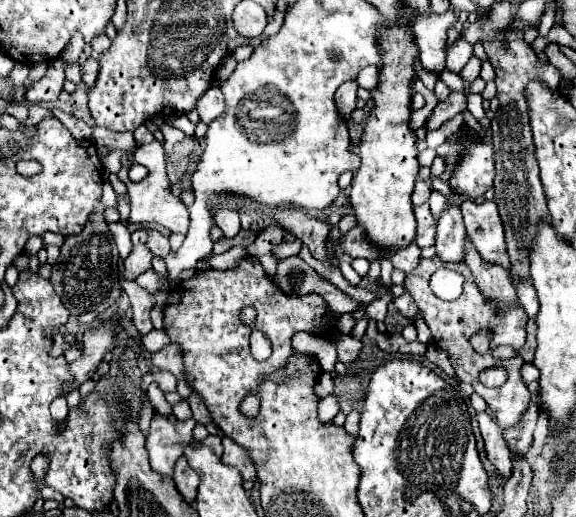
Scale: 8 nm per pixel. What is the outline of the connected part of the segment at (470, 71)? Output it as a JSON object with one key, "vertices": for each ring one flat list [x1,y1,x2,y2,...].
{"vertices":[[472,56,472,58,468,60,468,64,462,68,460,76,462,76,466,82,472,82,472,80,480,74,480,66,482,66,482,62,480,62,476,56]]}

